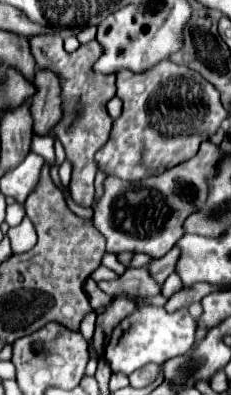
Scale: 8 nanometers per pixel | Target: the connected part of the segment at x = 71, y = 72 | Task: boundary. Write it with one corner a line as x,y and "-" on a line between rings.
51,29
27,37
29,45
31,45
31,53
37,61
39,69
49,69
51,73
55,73
61,81
61,109
63,109
63,117
61,121
55,125
55,129
51,129
53,135
57,135
57,139
61,141
61,145
65,147
67,159
73,163
73,175
71,175
71,197
75,203
91,207
93,205
93,197
95,197
95,175
97,175
97,163
95,163
95,153
107,143
111,129
113,129
113,119
109,117
105,105
111,97
115,97
115,75
99,75
95,73
91,67
93,63
101,57
103,49
97,41
85,43
81,45
77,51
67,53
63,49
63,37

